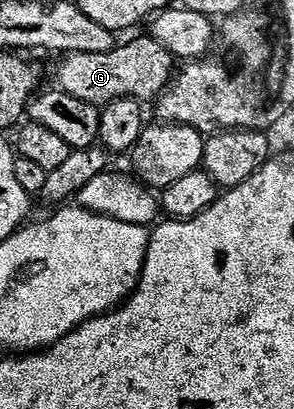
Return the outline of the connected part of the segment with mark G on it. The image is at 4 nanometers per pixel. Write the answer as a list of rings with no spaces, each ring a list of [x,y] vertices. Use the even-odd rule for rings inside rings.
[[[144,34],[124,45],[118,44],[106,53],[74,53],[65,55],[58,68],[59,89],[103,107],[120,98],[134,98],[144,104],[160,98],[176,70],[176,58],[150,34]]]

